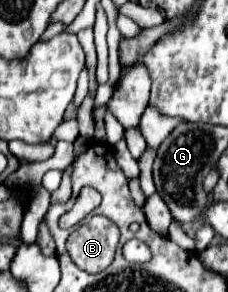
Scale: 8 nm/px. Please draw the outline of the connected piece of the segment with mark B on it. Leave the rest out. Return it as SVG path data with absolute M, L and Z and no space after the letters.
M92 216L68 236L66 250L74 264L90 274L96 274L110 266L116 244L118 228L104 216Z

